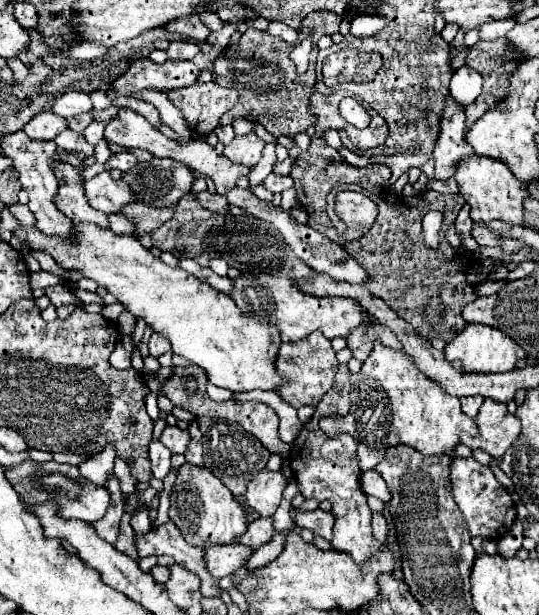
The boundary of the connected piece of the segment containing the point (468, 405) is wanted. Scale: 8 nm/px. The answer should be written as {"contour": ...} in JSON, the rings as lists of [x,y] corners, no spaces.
{"contour":[[[478,395],[478,397],[462,397],[462,399],[460,399],[460,403],[462,403],[462,411],[464,411],[468,417],[476,419],[482,401],[484,401],[484,397],[480,397],[480,395]]]}

